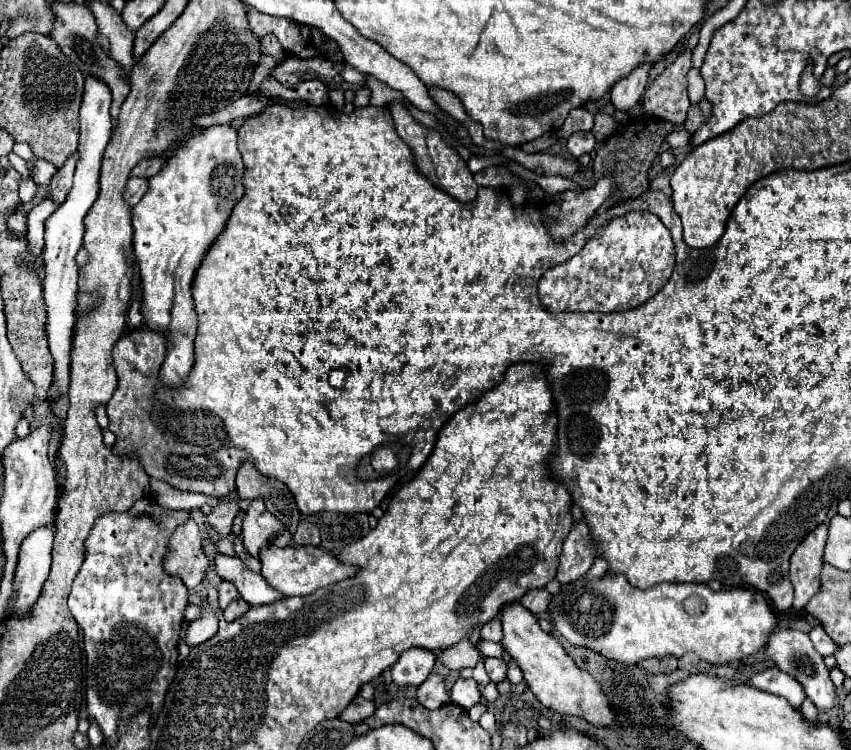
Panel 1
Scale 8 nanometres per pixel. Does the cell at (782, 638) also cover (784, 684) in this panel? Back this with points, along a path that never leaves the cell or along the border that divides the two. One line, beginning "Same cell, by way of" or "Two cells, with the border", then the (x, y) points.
Two cells, with the border (775, 666), (801, 683), (805, 690), (806, 698)

